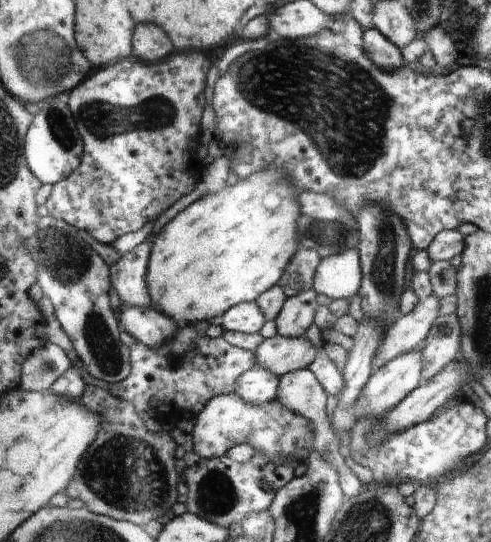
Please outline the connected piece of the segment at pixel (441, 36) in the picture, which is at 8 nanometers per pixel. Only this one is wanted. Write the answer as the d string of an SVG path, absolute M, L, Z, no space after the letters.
M434 26L426 35L422 36L428 44L430 52L437 62L438 70L450 70L457 66L456 59L460 53L456 42L440 26Z

